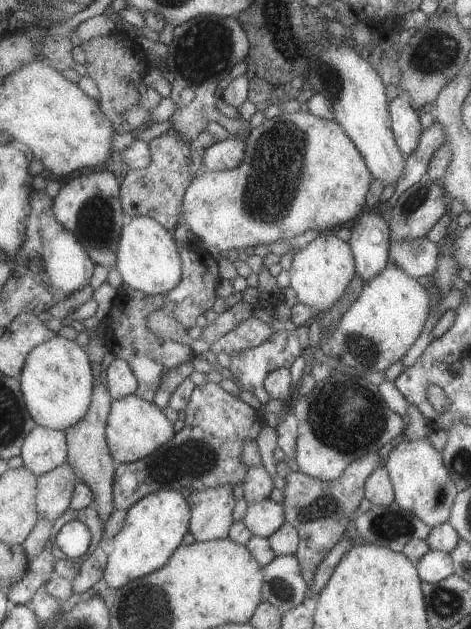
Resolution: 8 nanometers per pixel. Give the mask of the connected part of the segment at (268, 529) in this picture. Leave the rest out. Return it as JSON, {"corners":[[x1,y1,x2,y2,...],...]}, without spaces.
{"corners":[[270,498,247,503,247,505,248,509,243,522,254,536,270,537,286,522,284,505]]}

